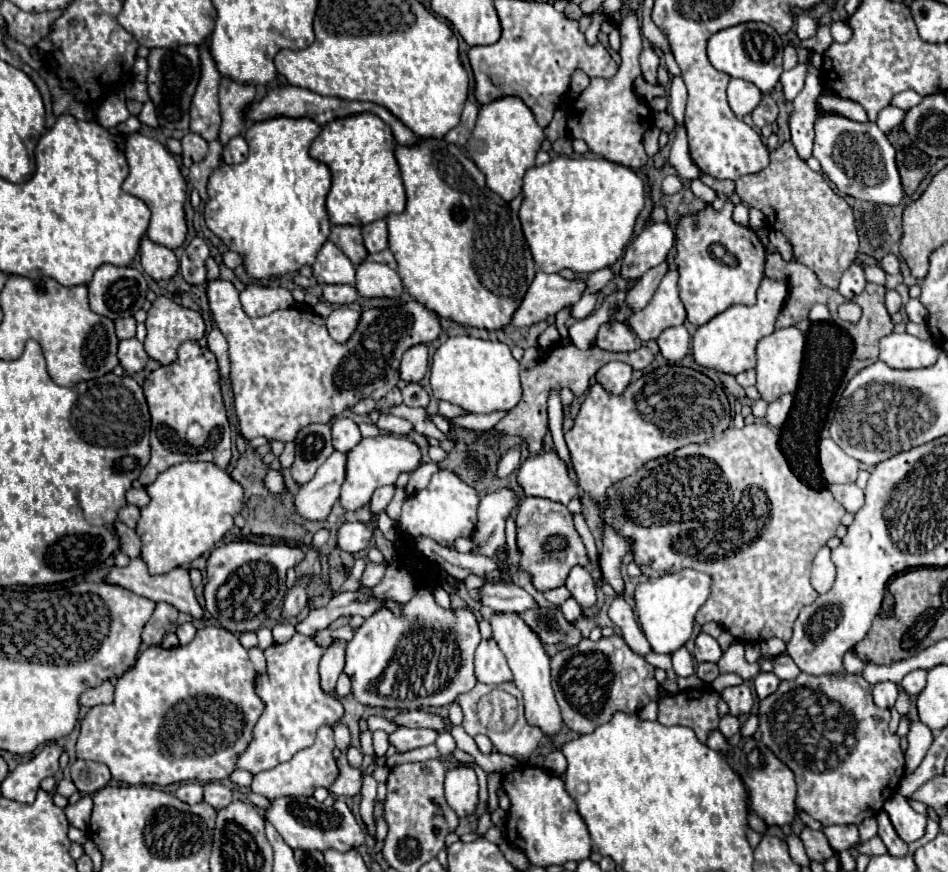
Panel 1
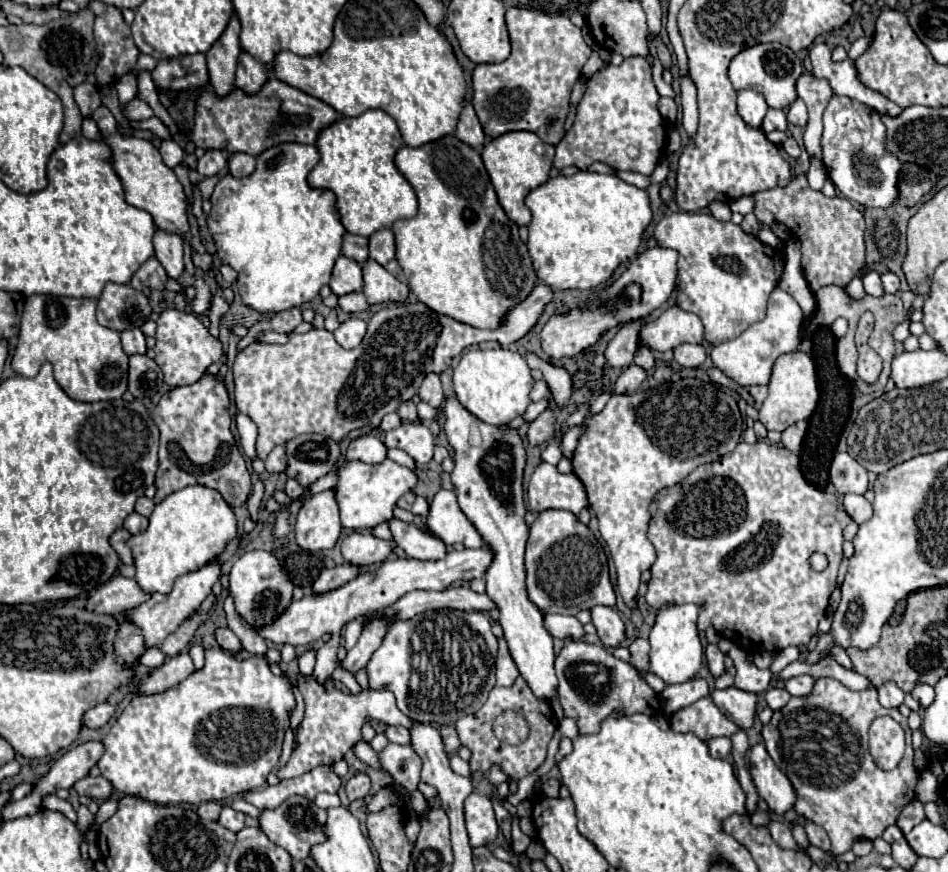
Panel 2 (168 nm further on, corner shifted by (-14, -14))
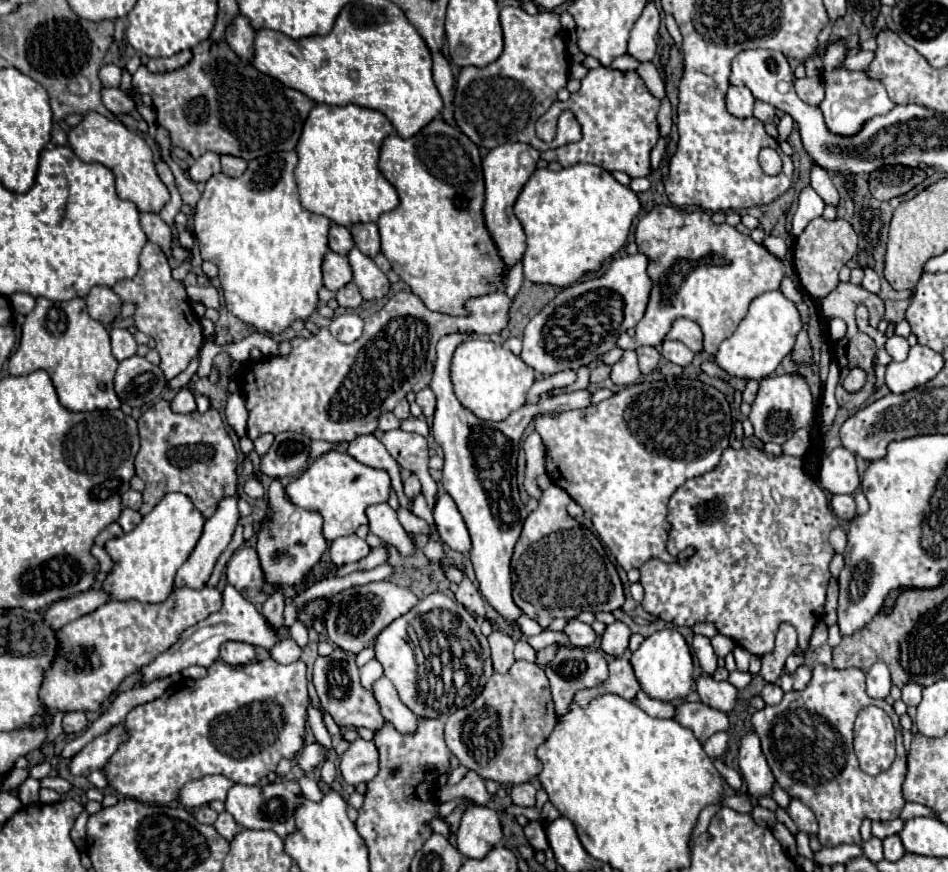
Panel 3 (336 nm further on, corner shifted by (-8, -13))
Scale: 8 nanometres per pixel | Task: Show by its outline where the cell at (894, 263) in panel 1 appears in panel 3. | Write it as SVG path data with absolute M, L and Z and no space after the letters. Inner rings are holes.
M864 269L866 277L862 281L862 287L868 289L870 293L880 293L880 277L874 273L874 269Z

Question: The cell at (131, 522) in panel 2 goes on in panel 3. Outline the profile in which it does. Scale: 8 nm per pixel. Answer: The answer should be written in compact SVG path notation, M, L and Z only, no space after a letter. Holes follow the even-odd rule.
M124 509L122 515L120 515L120 519L118 519L118 525L120 525L124 531L132 531L140 521L142 521L142 515L140 515L138 511L134 511L134 509Z

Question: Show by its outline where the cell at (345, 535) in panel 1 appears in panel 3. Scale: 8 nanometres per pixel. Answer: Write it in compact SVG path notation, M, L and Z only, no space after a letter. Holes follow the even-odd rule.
M348 535L348 537L338 537L330 545L330 559L334 565L344 565L344 563L354 563L360 561L370 553L370 547L364 539L358 535Z

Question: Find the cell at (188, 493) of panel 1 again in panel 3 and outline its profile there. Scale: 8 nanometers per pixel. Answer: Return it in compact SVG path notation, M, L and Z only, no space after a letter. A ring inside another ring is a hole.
M166 493L162 501L142 517L142 523L136 529L106 543L106 551L114 561L114 571L106 577L104 589L108 589L110 597L118 601L138 599L144 603L164 603L172 593L178 567L194 551L204 523L204 515L194 507L188 495Z

